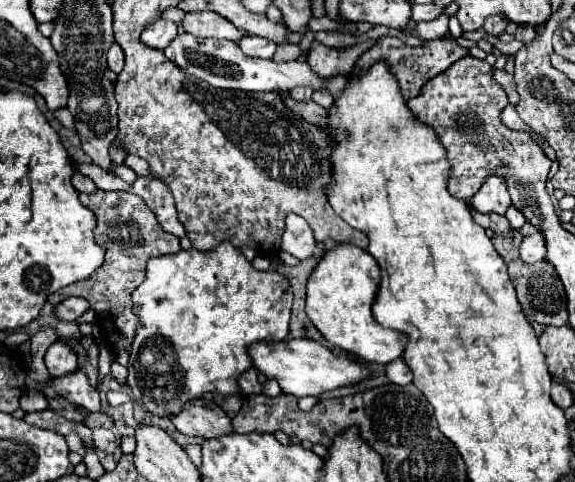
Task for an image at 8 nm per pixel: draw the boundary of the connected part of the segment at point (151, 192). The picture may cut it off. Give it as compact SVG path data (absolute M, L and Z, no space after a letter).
M109 174L109 190L127 190L141 196L149 210L153 210L165 232L175 234L177 238L183 238L187 234L185 226L177 218L173 196L169 194L169 188L161 180L151 176L137 176L137 180L129 184L115 174Z

